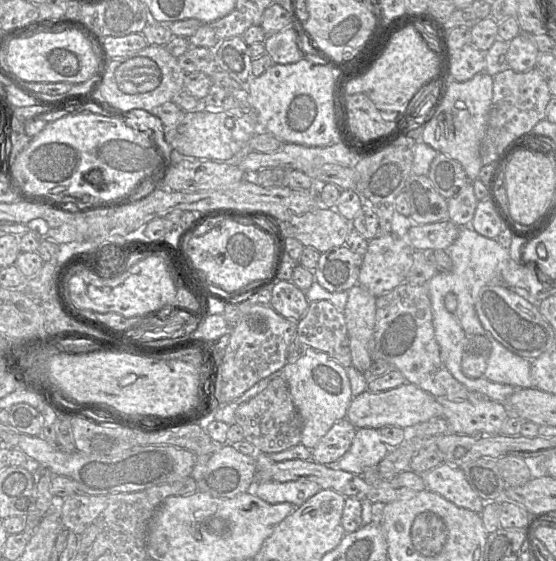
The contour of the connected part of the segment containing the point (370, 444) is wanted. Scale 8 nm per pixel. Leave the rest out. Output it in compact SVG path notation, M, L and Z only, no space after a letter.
M374 428L357 429L348 451L329 467L360 475L366 467L377 467L389 452Z

